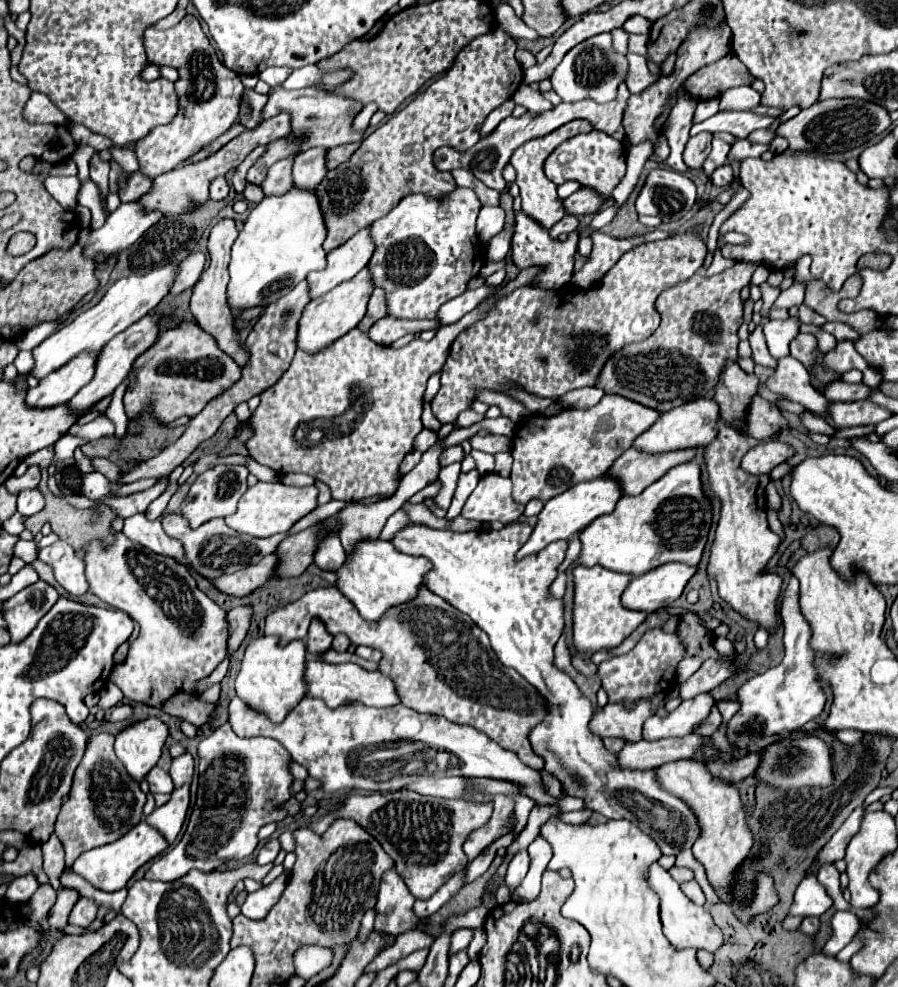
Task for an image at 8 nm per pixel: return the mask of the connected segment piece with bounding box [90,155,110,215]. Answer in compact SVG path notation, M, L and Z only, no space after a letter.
M98 155L92 157L90 161L90 179L98 185L100 189L100 199L102 199L102 207L104 213L108 215L108 207L106 207L106 195L108 195L108 171L110 171L110 163L104 163L98 159Z

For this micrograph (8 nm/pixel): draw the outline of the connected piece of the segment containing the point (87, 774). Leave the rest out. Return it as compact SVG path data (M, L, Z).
M106 733L94 735L74 773L70 799L62 805L56 819L56 835L66 851L66 865L72 865L80 853L126 835L142 821L144 803L146 795L140 785L126 773L124 765L114 755L114 737Z

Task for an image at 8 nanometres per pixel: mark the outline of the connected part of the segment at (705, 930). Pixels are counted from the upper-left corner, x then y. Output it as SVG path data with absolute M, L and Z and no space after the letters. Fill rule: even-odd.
M652 863L648 867L646 881L648 881L650 889L654 889L654 893L658 893L658 897L660 897L660 921L662 921L664 935L670 939L672 945L676 945L680 949L686 949L686 947L706 949L710 953L714 953L714 949L718 949L718 945L722 945L722 941L724 941L722 931L714 925L714 919L708 913L708 909L692 903L664 867L660 867L658 863Z

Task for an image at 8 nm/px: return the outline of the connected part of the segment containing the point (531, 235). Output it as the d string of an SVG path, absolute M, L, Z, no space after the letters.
M514 211L514 237L512 237L512 259L514 263L524 269L530 265L544 265L546 269L532 281L534 285L542 285L544 289L560 289L570 283L572 279L572 265L574 265L574 253L576 243L582 230L577 228L568 235L565 241L550 239L546 227L526 215L524 211Z

